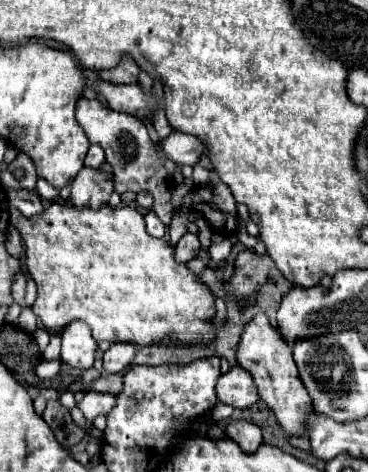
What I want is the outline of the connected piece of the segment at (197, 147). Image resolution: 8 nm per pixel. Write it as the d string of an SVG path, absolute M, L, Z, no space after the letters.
M172 132L164 140L164 154L172 162L194 166L200 160L200 156L204 154L204 144L202 144L200 138L194 138L190 134Z

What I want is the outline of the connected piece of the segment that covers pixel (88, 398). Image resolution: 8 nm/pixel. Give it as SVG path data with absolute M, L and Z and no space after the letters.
M88 392L82 402L78 402L78 408L84 412L88 420L94 420L98 414L108 414L116 406L114 394L102 394L102 392Z

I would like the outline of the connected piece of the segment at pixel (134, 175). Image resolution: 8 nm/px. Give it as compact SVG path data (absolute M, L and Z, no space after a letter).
M82 98L76 108L76 120L82 124L88 140L92 144L100 144L106 152L106 162L112 166L114 174L114 190L118 194L122 192L142 192L148 190L154 194L154 198L160 198L160 194L168 194L168 172L158 160L156 146L150 140L146 126L136 120L130 114L122 114L112 110L106 102L100 100L88 100Z

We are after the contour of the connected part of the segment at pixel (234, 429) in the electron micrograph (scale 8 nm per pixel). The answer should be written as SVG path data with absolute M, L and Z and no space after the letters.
M238 420L238 422L228 422L224 428L220 428L220 438L230 438L246 454L252 454L262 444L262 431L260 427L252 424L252 422Z

